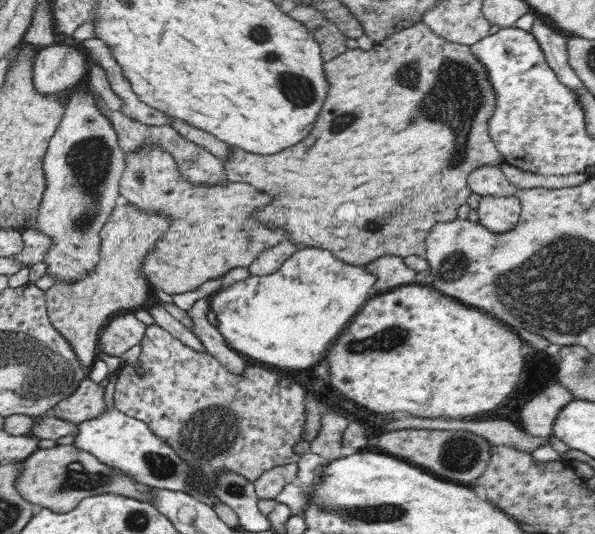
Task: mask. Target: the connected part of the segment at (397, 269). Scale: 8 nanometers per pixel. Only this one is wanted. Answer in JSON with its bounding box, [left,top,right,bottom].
[365,255,418,292]

